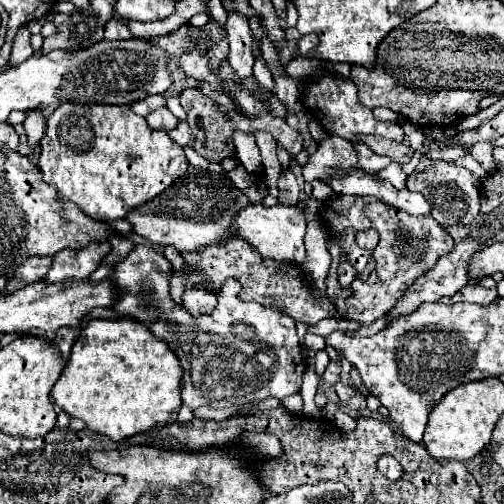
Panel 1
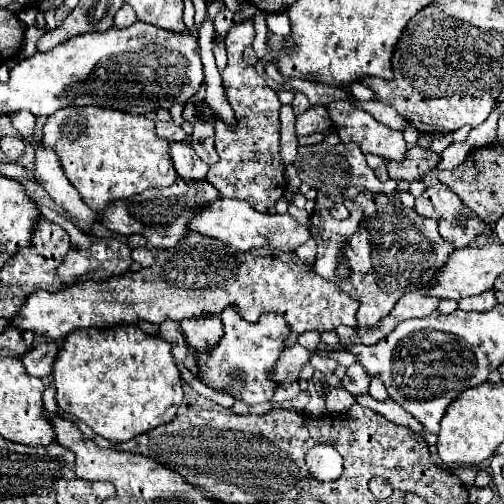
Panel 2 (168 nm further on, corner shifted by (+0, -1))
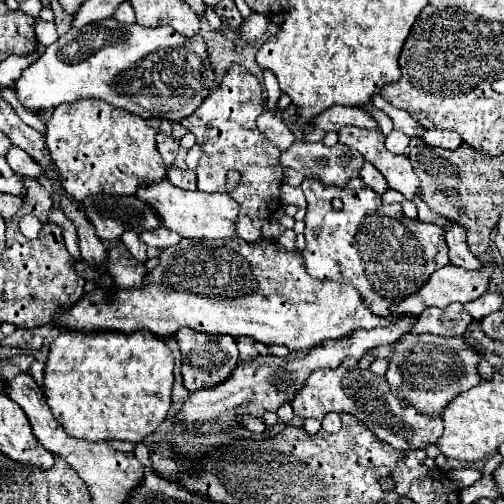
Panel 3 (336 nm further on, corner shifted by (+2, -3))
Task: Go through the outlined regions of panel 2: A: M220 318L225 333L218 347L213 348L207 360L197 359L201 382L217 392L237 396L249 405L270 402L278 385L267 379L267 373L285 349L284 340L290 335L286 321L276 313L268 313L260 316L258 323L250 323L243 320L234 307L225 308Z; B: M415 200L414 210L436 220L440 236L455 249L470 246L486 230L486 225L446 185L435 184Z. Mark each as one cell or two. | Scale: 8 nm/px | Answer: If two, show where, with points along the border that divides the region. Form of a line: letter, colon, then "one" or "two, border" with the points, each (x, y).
A: one
B: one

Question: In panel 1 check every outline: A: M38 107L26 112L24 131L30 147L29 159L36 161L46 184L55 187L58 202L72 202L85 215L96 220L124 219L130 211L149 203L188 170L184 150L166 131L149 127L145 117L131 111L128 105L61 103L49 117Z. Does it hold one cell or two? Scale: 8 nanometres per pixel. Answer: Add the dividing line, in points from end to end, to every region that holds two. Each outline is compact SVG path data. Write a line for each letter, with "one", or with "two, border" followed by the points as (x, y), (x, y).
A: two, border (47, 117), (45, 133), (39, 141), (36, 160)

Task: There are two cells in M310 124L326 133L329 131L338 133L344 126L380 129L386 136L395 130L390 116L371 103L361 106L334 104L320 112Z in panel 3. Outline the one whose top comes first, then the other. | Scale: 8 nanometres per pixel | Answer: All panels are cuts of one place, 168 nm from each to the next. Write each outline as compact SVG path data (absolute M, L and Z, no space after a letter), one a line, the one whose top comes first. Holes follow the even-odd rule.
M369 103L368 105L361 105L361 108L376 121L378 129L380 129L380 132L384 133L386 136L388 136L392 130L395 130L393 120L391 120L390 116L385 114L383 110L376 108L374 104Z
M334 104L320 112L310 123L314 128L338 133L344 126L358 126L361 129L378 129L378 125L368 113L356 105Z

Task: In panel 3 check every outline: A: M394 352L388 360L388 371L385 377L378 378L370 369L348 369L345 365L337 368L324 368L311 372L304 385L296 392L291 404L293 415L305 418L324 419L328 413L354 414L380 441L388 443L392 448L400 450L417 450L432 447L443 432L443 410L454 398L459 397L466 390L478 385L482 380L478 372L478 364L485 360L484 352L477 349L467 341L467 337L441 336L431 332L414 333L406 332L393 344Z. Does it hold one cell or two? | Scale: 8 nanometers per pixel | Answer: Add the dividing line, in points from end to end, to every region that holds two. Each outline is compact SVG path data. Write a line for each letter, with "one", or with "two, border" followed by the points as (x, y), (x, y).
A: two, border (385, 377), (384, 379), (389, 389), (397, 397), (424, 414), (440, 417)

